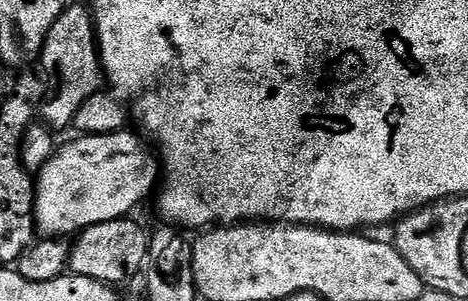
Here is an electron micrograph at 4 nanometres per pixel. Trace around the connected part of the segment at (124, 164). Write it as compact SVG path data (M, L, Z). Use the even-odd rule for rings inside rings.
M120 131L118 133L102 133L101 135L79 135L74 139L75 141L69 141L65 145L60 144L54 153L52 153L50 159L37 171L35 177L35 197L34 197L34 217L36 230L45 237L61 237L65 235L78 234L83 232L89 227L93 227L97 223L109 223L110 221L122 221L131 213L143 200L146 199L150 193L151 188L156 188L157 180L161 175L161 165L157 160L154 152L147 153L147 149L143 146L144 138L140 136L138 132L127 133L128 131Z

